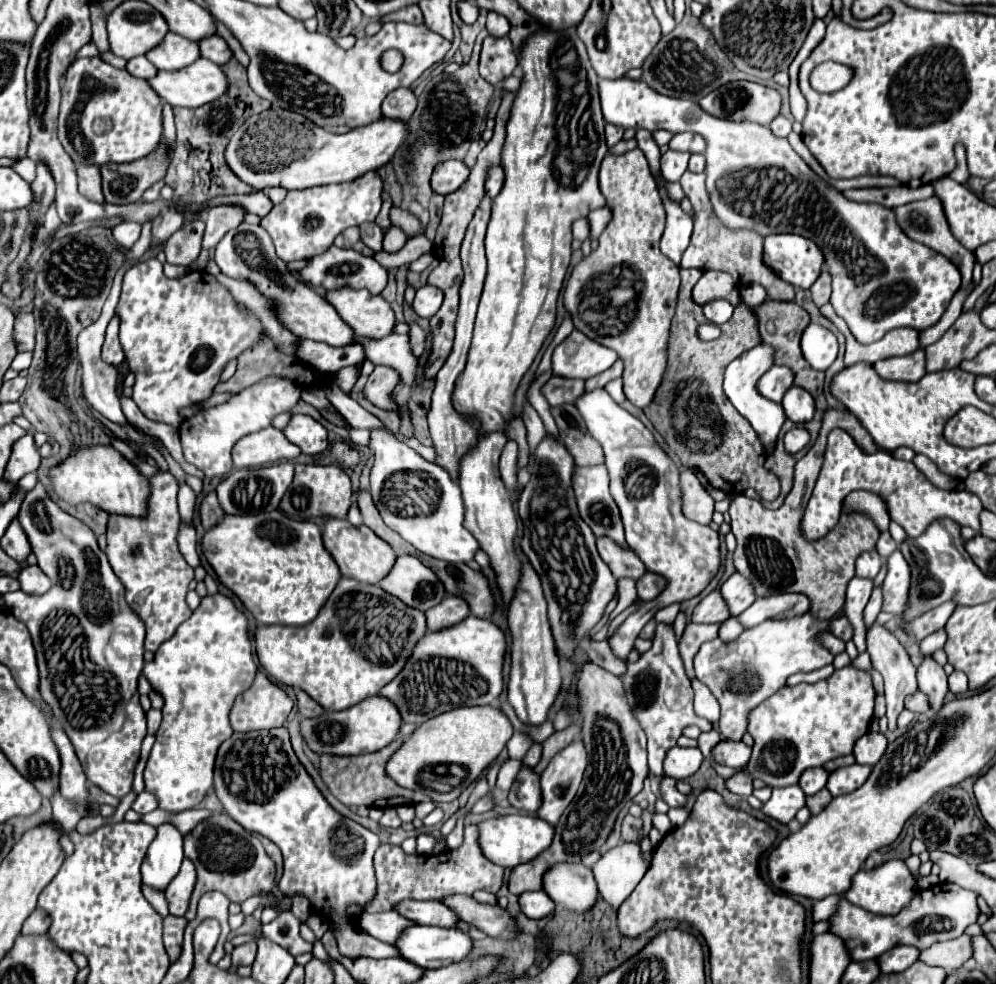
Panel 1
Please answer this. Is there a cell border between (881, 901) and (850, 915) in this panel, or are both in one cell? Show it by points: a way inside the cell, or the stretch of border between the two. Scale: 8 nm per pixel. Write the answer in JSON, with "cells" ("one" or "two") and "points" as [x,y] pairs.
{"cells":"two","points":[[844,897],[851,904],[860,906],[873,914],[888,916],[900,914],[901,910],[906,909],[913,901],[913,898],[916,897],[918,890]]}

